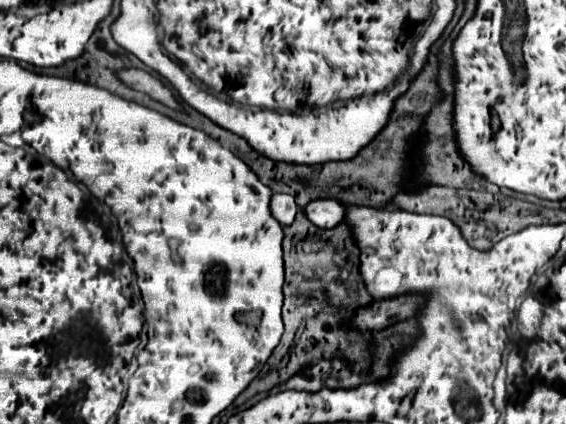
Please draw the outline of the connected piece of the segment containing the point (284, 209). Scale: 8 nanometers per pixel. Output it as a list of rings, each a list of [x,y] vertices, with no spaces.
[[[275,194],[273,200],[271,200],[271,210],[273,210],[273,216],[275,216],[283,226],[289,226],[289,224],[295,220],[297,204],[295,204],[293,196],[289,196],[289,194]]]

